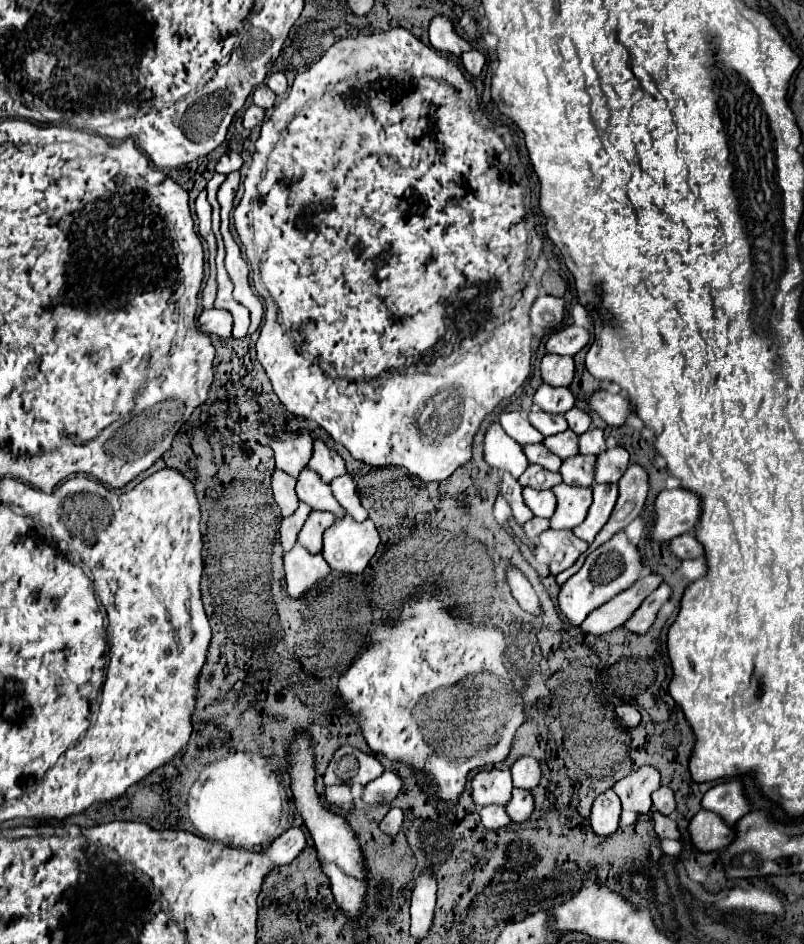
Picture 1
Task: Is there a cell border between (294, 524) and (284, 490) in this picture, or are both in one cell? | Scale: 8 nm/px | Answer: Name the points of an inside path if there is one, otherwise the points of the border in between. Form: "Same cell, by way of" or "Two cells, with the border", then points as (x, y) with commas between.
Two cells, with the border (283, 518), (289, 518), (290, 516), (292, 516), (292, 514), (294, 514), (294, 512), (296, 512), (296, 510), (298, 509), (300, 502)

